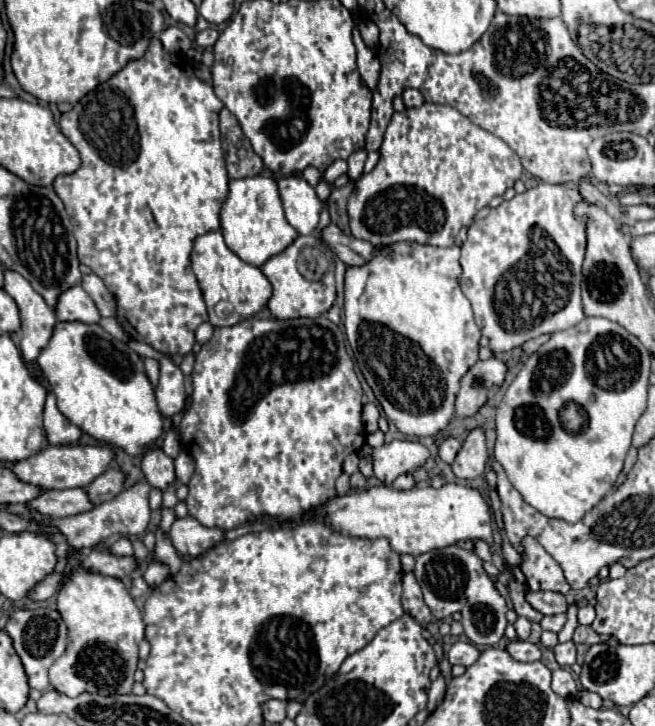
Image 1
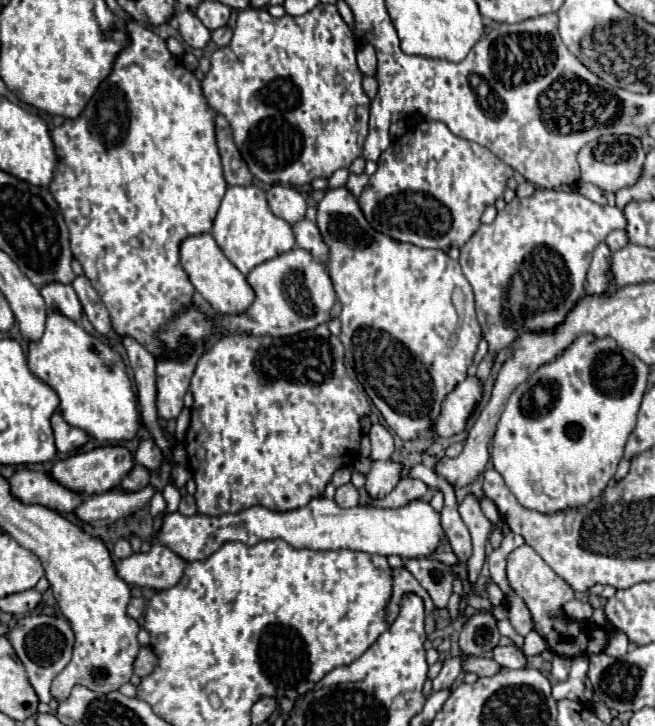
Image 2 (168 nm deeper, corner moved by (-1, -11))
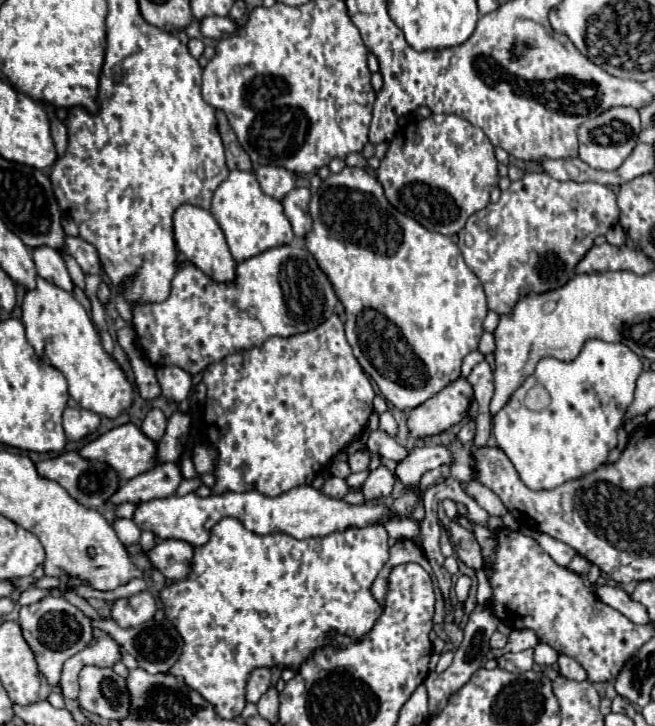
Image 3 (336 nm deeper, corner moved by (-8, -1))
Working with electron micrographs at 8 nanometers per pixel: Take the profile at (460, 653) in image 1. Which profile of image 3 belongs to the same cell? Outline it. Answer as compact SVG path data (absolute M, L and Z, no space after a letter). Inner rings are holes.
M527 649L527 651L521 651L521 653L509 653L509 655L505 655L503 659L499 659L499 665L503 667L505 663L513 663L513 669L517 669L517 671L521 671L521 673L525 673L525 671L529 671L529 669L533 669L533 649Z

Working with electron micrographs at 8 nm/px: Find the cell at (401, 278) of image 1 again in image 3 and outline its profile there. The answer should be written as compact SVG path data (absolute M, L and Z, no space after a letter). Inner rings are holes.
M345 167L339 173L331 173L325 181L321 181L317 193L311 195L309 201L309 213L313 219L313 227L311 231L305 235L305 247L309 249L309 253L315 257L317 265L321 267L321 271L329 277L339 301L345 307L345 333L347 333L347 341L353 347L353 355L357 357L357 361L361 363L361 367L365 369L365 373L369 373L373 377L373 381L377 383L377 387L381 389L381 395L393 403L397 409L405 411L405 409L413 409L415 405L421 405L423 401L431 399L435 393L439 393L443 387L447 387L449 383L457 381L461 375L461 363L463 357L471 351L477 349L479 345L479 337L483 333L483 319L487 315L487 301L485 301L485 293L483 293L483 285L481 281L475 277L475 273L465 265L463 255L459 251L459 247L441 233L429 231L423 225L419 225L415 219L403 215L401 211L397 211L385 197L381 183L377 181L375 175L367 173L365 169L357 169L357 167Z

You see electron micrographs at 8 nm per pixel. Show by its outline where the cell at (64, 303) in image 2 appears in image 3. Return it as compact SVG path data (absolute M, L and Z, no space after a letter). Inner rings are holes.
M43 245L43 247L31 249L31 255L33 255L33 263L35 263L39 277L47 277L47 281L55 281L55 285L59 285L61 289L67 289L67 291L73 289L69 271L67 271L61 255L55 249Z

